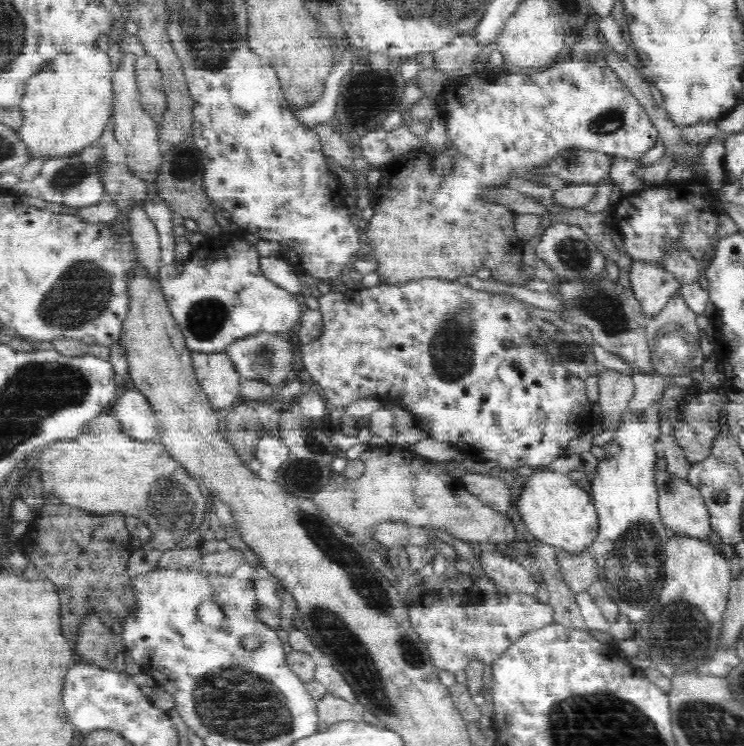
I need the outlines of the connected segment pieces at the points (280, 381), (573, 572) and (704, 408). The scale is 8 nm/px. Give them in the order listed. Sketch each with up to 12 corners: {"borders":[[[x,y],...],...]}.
{"borders":[[[282,334],[236,338],[226,351],[243,379],[277,388],[293,376]],[[559,550],[562,580],[575,594],[600,578],[597,559]],[[698,393],[680,405],[673,436],[690,463],[720,432],[722,398]]]}

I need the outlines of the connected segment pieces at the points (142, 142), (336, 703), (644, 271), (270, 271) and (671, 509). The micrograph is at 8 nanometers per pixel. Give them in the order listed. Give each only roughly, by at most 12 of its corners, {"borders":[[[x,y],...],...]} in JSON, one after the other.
{"borders":[[[133,54],[113,71],[115,139],[125,166],[156,182],[163,149],[141,107]],[[326,693],[317,701],[319,728],[363,720],[360,702]],[[635,263],[631,288],[648,320],[681,292],[666,269]],[[275,256],[258,258],[262,274],[292,293],[302,284],[298,267]],[[657,474],[660,513],[674,531],[707,539],[710,509],[699,488]]]}

